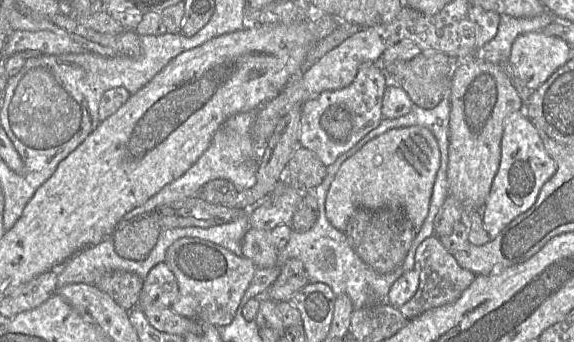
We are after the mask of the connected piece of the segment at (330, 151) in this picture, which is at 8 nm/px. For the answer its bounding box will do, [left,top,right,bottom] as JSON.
[299,62,389,167]

